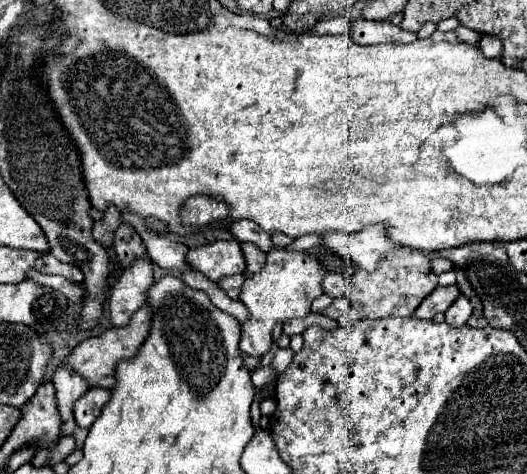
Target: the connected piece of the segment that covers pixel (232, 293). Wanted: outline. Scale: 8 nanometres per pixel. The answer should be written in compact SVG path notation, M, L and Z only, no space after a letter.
M234 274L234 276L226 276L226 278L218 280L216 284L218 284L224 292L226 292L226 296L228 296L228 298L238 300L238 296L240 296L240 288L242 288L244 278L246 278L246 276L242 276L242 274Z

